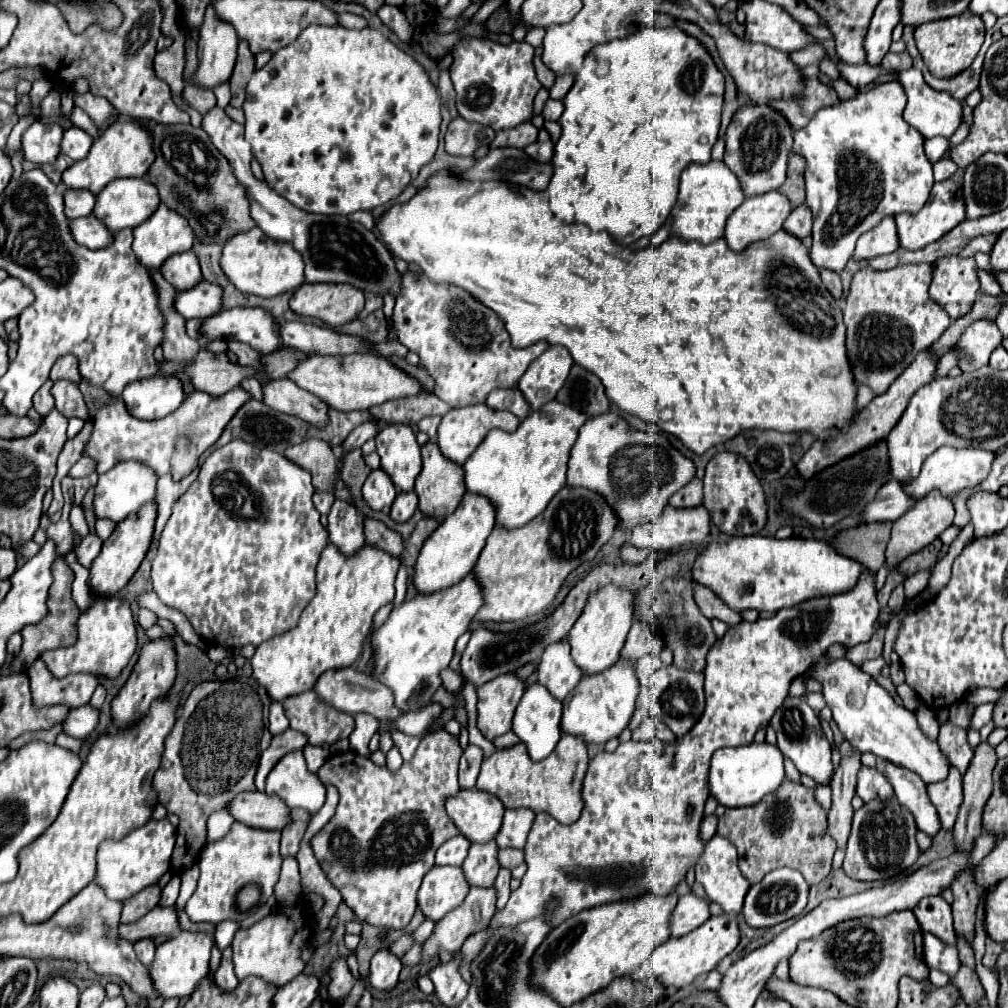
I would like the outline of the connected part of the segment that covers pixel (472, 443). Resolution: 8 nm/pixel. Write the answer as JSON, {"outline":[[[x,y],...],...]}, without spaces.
{"outline":[[[479,404],[479,406],[467,406],[467,408],[453,408],[451,412],[447,412],[439,424],[439,448],[441,454],[445,454],[447,460],[455,462],[455,464],[463,464],[467,462],[467,458],[473,454],[473,450],[477,450],[477,446],[483,442],[483,438],[487,436],[489,430],[493,428],[503,428],[505,432],[513,432],[519,426],[519,418],[507,410],[491,410],[487,404]]]}

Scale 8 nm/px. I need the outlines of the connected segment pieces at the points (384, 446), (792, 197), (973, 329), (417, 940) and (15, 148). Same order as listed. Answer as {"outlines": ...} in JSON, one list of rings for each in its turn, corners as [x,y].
{"outlines":[[[[393,424],[375,436],[381,470],[389,474],[399,492],[411,492],[421,472],[421,448],[405,424]]],[[[791,154],[789,164],[787,164],[787,180],[785,184],[779,188],[779,192],[783,196],[789,198],[791,206],[797,208],[805,202],[805,182],[803,182],[803,168],[805,168],[805,160],[801,156]]],[[[977,320],[965,328],[957,340],[957,366],[961,372],[973,372],[989,364],[991,352],[1001,344],[1003,336],[993,320]]],[[[425,920],[425,922],[411,934],[413,944],[421,944],[421,942],[425,942],[425,940],[429,938],[429,934],[433,932],[433,928],[435,928],[435,922],[433,922],[433,920]]],[[[31,116],[19,120],[19,124],[13,128],[13,132],[11,132],[9,140],[7,140],[7,150],[5,150],[7,156],[13,156],[13,154],[21,152],[21,134],[23,134],[23,132],[27,130],[27,126],[33,124],[33,122],[35,122],[35,118],[31,118]]]]}

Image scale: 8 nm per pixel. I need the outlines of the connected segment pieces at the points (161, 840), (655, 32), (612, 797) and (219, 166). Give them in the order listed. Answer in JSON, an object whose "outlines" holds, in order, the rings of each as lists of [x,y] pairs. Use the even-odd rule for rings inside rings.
{"outlines":[[[[151,820],[145,826],[131,830],[121,840],[107,840],[99,846],[97,854],[97,872],[93,882],[103,888],[105,896],[115,902],[125,902],[139,890],[157,884],[159,878],[171,868],[171,854],[175,846],[175,828],[165,820]]],[[[641,28],[637,34],[623,38],[623,40],[613,40],[607,44],[599,44],[595,46],[595,50],[591,50],[591,56],[585,60],[585,66],[577,72],[575,76],[575,84],[573,88],[567,92],[567,96],[563,98],[565,110],[559,118],[561,124],[561,138],[555,142],[553,148],[553,158],[551,158],[551,166],[553,166],[553,176],[551,182],[547,186],[547,194],[549,194],[549,206],[553,210],[553,214],[559,220],[567,220],[567,222],[581,222],[587,224],[593,232],[605,230],[615,242],[619,244],[631,244],[643,236],[651,236],[655,234],[669,218],[669,212],[675,204],[677,198],[677,186],[679,186],[679,176],[681,172],[689,166],[689,164],[705,164],[711,160],[711,148],[717,140],[717,132],[719,132],[719,122],[721,122],[721,106],[723,106],[723,88],[725,88],[725,78],[723,74],[717,70],[715,62],[711,60],[709,52],[691,36],[687,36],[685,32],[681,32],[679,28]],[[605,62],[607,64],[607,72],[605,74],[597,74],[599,64]]],[[[863,570],[861,576],[859,576],[859,580],[857,580],[857,586],[853,586],[853,588],[847,590],[847,592],[841,592],[841,594],[835,594],[835,596],[811,598],[811,600],[801,602],[799,606],[783,608],[783,610],[779,610],[779,612],[777,612],[775,616],[771,616],[771,618],[759,618],[759,620],[753,622],[753,624],[751,624],[751,622],[741,622],[741,624],[737,624],[737,626],[731,626],[731,628],[727,630],[727,634],[725,634],[721,640],[717,640],[715,646],[713,646],[713,648],[709,650],[709,654],[707,654],[707,666],[705,666],[705,670],[703,670],[706,698],[705,712],[703,712],[701,720],[695,724],[695,728],[693,728],[685,738],[675,740],[675,744],[669,744],[669,746],[663,744],[663,742],[659,742],[659,740],[651,740],[651,742],[633,742],[633,740],[629,740],[629,742],[625,742],[625,744],[619,744],[617,750],[611,752],[611,754],[609,754],[609,752],[599,752],[599,754],[589,762],[589,770],[587,770],[585,780],[583,780],[583,802],[585,802],[585,808],[583,808],[583,812],[581,812],[581,818],[579,818],[575,824],[563,826],[563,824],[559,824],[555,818],[551,818],[549,814],[537,814],[537,816],[535,816],[533,828],[531,828],[529,838],[527,838],[527,844],[525,844],[525,848],[523,848],[527,872],[525,872],[525,876],[521,878],[521,886],[511,894],[507,906],[505,906],[503,910],[499,910],[499,912],[493,916],[491,926],[489,926],[487,930],[481,930],[481,932],[477,932],[477,934],[473,934],[471,938],[465,940],[465,944],[463,944],[463,948],[461,948],[463,960],[465,960],[465,962],[471,962],[471,960],[481,952],[481,948],[483,948],[485,942],[487,942],[487,938],[491,936],[491,928],[495,928],[495,926],[515,926],[515,924],[519,924],[519,922],[531,920],[531,918],[535,918],[537,914],[541,914],[541,912],[543,912],[543,904],[545,904],[545,902],[551,902],[553,898],[555,898],[555,900],[559,898],[559,908],[557,908],[555,914],[551,916],[551,922],[553,922],[553,926],[555,926],[555,924],[559,924],[559,922],[571,918],[573,914],[577,914],[577,912],[581,912],[581,910],[585,910],[585,908],[591,908],[591,906],[599,906],[599,904],[607,904],[607,902],[617,902],[617,900],[625,900],[625,898],[635,898],[635,896],[639,896],[639,894],[643,894],[643,892],[653,892],[653,894],[659,896],[659,894],[669,894],[671,890],[675,890],[675,886],[685,878],[685,872],[689,870],[689,866],[693,866],[693,864],[697,862],[697,858],[699,858],[699,854],[703,852],[703,846],[705,846],[705,844],[701,842],[701,838],[699,838],[699,824],[701,824],[701,820],[703,820],[703,806],[705,806],[705,800],[707,800],[707,780],[705,780],[705,778],[707,778],[711,754],[713,754],[715,750],[719,750],[719,748],[747,746],[747,742],[753,742],[755,732],[757,732],[761,726],[767,726],[767,724],[769,724],[769,720],[773,718],[775,710],[777,710],[777,708],[785,702],[785,698],[789,696],[789,686],[791,686],[791,682],[793,682],[797,676],[805,674],[805,672],[813,666],[813,662],[815,662],[821,654],[827,652],[829,646],[841,644],[841,646],[845,646],[845,648],[851,648],[851,646],[857,646],[857,644],[861,644],[861,642],[867,642],[867,640],[873,636],[873,624],[875,624],[875,620],[877,620],[879,610],[881,610],[881,606],[879,606],[879,602],[877,602],[877,598],[875,598],[873,578],[871,578],[871,574],[869,574],[867,570]]],[[[145,122],[145,126],[153,132],[153,150],[157,154],[153,166],[147,172],[147,178],[151,180],[153,186],[157,186],[159,198],[171,210],[175,210],[177,214],[181,214],[181,216],[187,218],[187,222],[193,228],[197,240],[201,240],[205,244],[211,244],[211,242],[223,244],[235,232],[239,232],[239,230],[251,230],[255,226],[255,222],[251,222],[251,216],[249,216],[247,192],[243,190],[243,186],[239,186],[237,178],[231,172],[229,162],[211,144],[211,140],[209,140],[209,136],[205,134],[203,128],[193,128],[191,124],[161,126],[161,124],[153,124],[153,122]],[[183,146],[187,146],[187,150],[183,150]],[[195,152],[205,154],[205,160],[207,160],[205,166],[197,166],[195,162],[191,162],[191,158],[193,158]],[[173,160],[187,162],[187,170],[185,172],[177,170],[175,164],[173,164]],[[211,168],[215,172],[211,172]],[[199,172],[207,174],[207,186],[195,184],[193,178]]]]}

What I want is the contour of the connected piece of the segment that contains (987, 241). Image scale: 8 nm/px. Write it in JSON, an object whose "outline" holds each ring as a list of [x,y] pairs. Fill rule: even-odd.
{"outline":[[[983,234],[979,238],[973,238],[961,252],[959,258],[967,258],[967,256],[975,256],[975,252],[983,252],[983,254],[991,254],[993,244],[995,244],[997,236],[995,234]]]}

